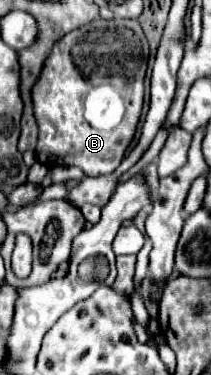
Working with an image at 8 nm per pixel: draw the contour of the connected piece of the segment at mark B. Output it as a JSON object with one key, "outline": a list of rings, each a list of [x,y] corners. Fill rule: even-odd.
{"outline":[[[97,18],[65,34],[45,58],[31,90],[39,126],[37,160],[77,166],[85,176],[111,174],[121,164],[139,122],[147,60],[149,46],[137,20]]]}

